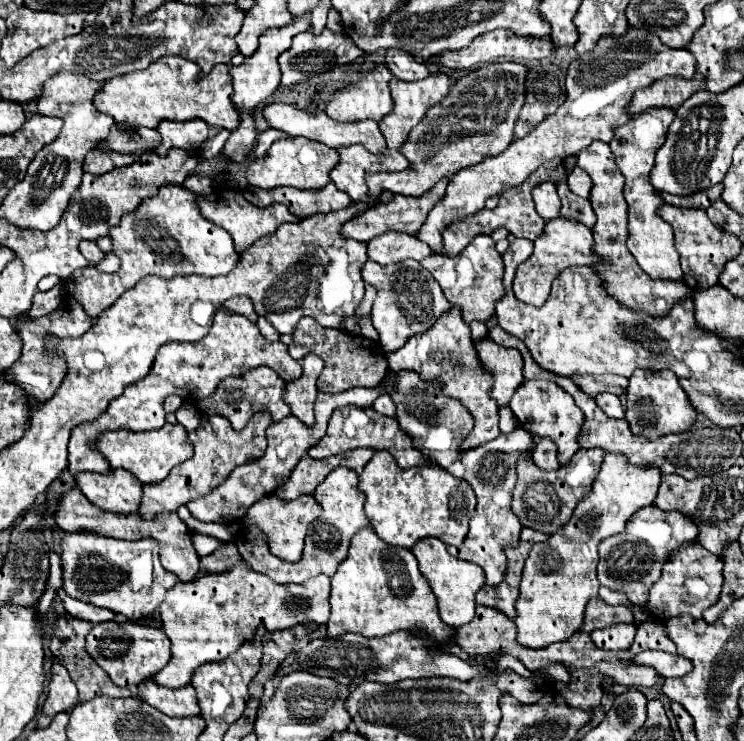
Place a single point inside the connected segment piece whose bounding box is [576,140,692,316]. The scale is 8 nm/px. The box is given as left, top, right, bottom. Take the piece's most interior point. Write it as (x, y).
(623, 279)

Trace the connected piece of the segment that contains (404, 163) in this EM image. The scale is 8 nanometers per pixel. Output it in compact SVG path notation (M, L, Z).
M356 144L348 148L338 148L338 152L340 152L340 162L330 172L330 178L340 190L352 196L354 202L384 204L386 200L392 200L390 192L386 192L386 196L376 196L376 198L368 196L366 176L374 172L404 170L410 166L410 162L398 150L396 152L386 150L384 154L370 154L366 148Z

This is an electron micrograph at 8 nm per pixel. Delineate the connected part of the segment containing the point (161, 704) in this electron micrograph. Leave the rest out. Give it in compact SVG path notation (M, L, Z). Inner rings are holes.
M144 680L138 686L140 698L148 702L150 706L158 708L160 712L168 716L178 716L178 718L190 718L190 716L200 716L200 706L198 698L192 686L184 686L178 690L172 688L162 688L154 684L152 680Z

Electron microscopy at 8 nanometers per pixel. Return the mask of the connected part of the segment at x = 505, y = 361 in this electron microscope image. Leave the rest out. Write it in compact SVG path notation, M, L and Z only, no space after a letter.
M490 338L478 342L476 352L478 352L482 366L496 378L496 384L494 384L494 390L490 392L490 396L498 402L498 406L508 404L514 390L524 380L520 352L516 348L498 346Z

